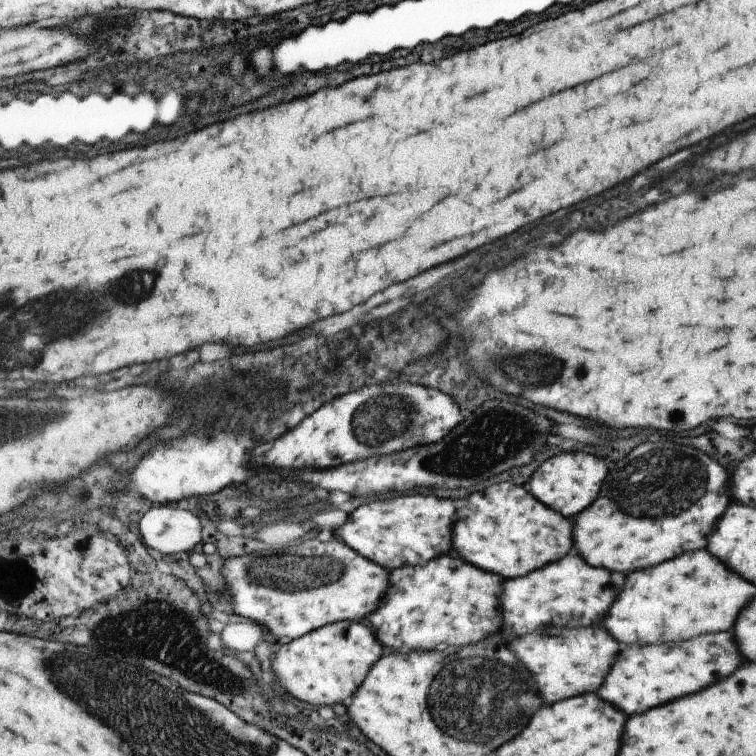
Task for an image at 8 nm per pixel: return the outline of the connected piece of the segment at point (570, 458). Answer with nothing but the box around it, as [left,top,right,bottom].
[530,452,608,518]

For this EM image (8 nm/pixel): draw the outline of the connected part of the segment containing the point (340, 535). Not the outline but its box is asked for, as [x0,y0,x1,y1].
[334,496,456,570]

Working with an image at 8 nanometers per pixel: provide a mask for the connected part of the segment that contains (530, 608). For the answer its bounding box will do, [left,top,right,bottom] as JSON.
[502,554,626,634]

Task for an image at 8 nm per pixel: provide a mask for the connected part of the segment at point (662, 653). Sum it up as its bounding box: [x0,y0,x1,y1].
[598,632,742,716]

